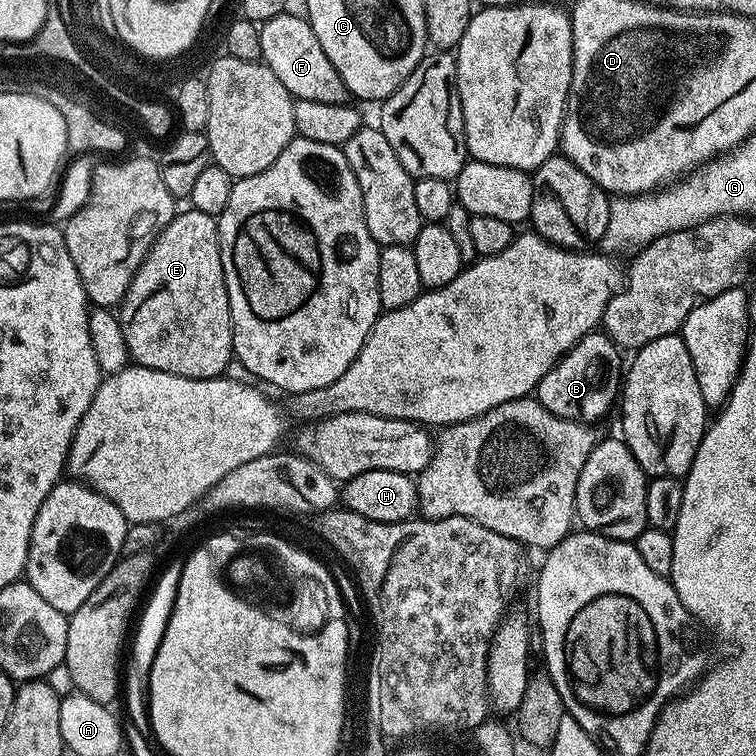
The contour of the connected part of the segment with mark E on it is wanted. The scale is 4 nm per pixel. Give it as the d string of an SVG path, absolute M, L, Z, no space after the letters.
M177 211L160 232L119 305L118 317L128 355L139 367L162 370L191 380L214 380L223 377L226 364L234 357L230 298L226 294L220 253L220 229L217 217L187 211Z

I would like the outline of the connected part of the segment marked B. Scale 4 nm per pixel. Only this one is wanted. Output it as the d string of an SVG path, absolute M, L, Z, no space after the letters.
M603 331L588 333L557 362L555 368L551 368L540 379L540 385L534 393L535 399L546 410L567 420L595 420L611 402L613 405L619 391L622 378L620 355L621 349Z

